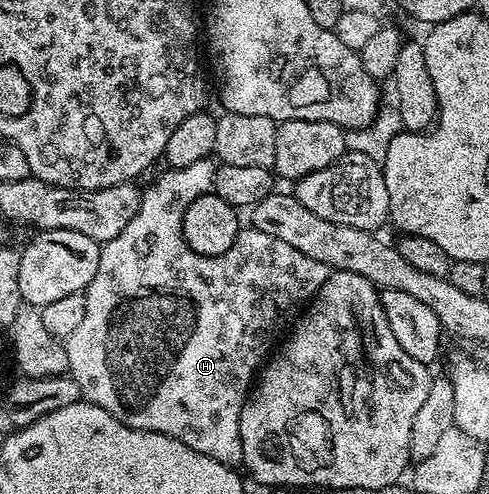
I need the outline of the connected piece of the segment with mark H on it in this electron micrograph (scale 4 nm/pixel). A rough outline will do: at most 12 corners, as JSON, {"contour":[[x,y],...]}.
{"contour":[[210,159],[99,250],[66,337],[82,399],[243,464],[271,339],[331,270],[183,237]]}

